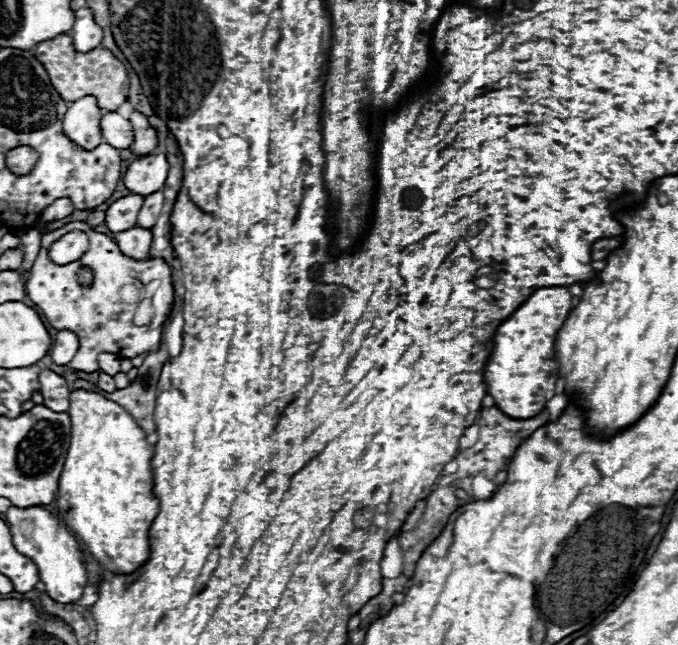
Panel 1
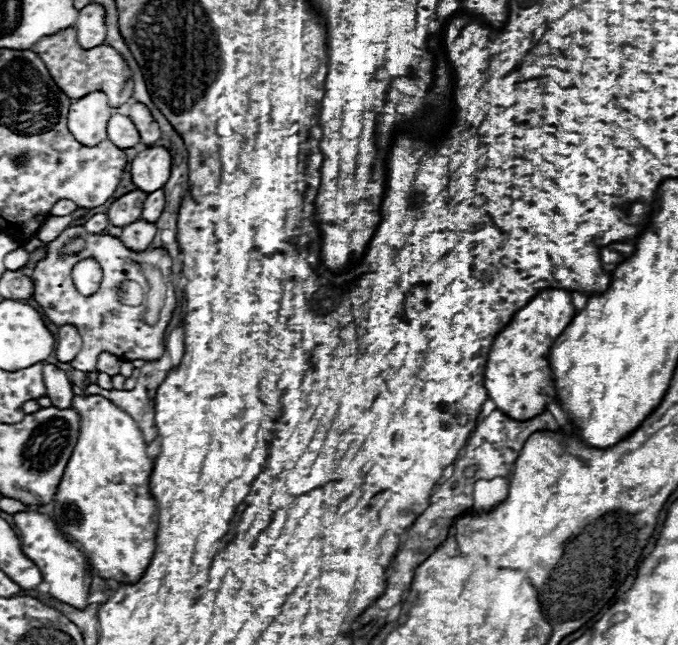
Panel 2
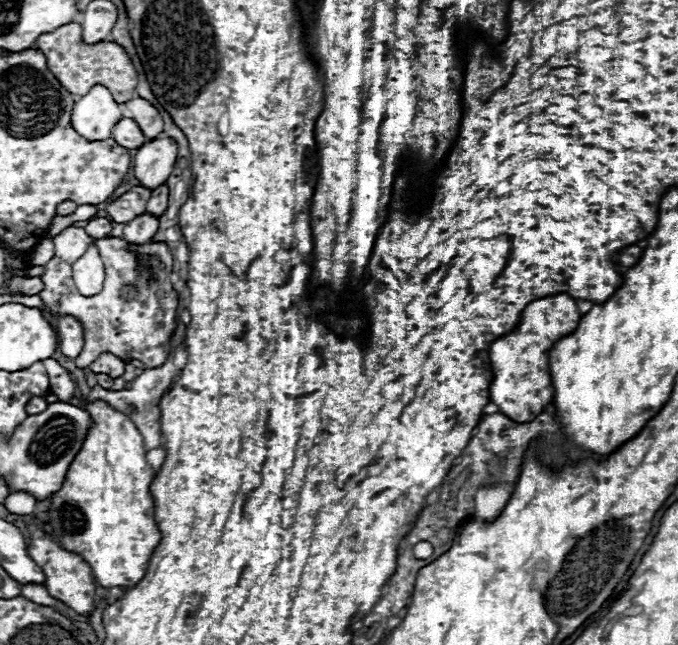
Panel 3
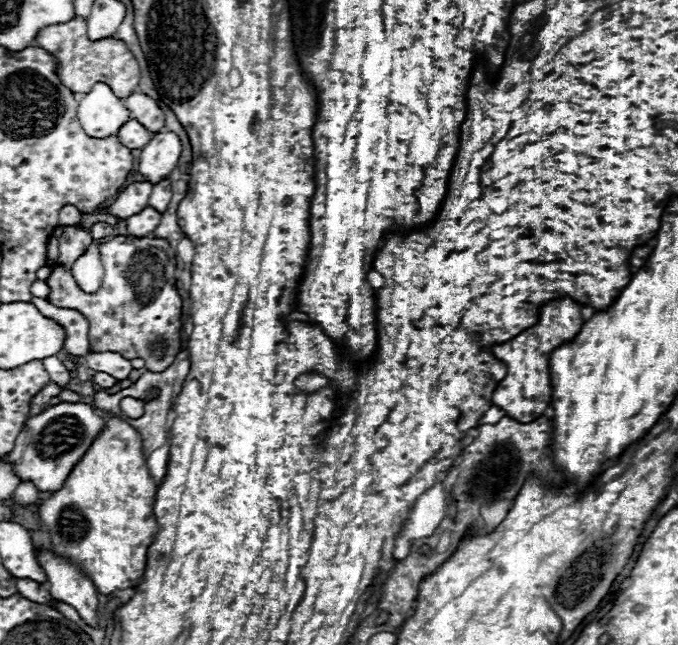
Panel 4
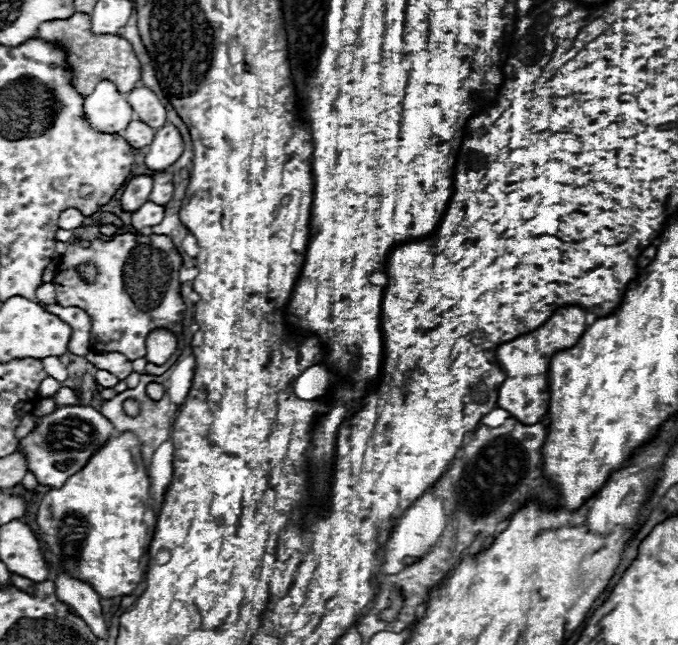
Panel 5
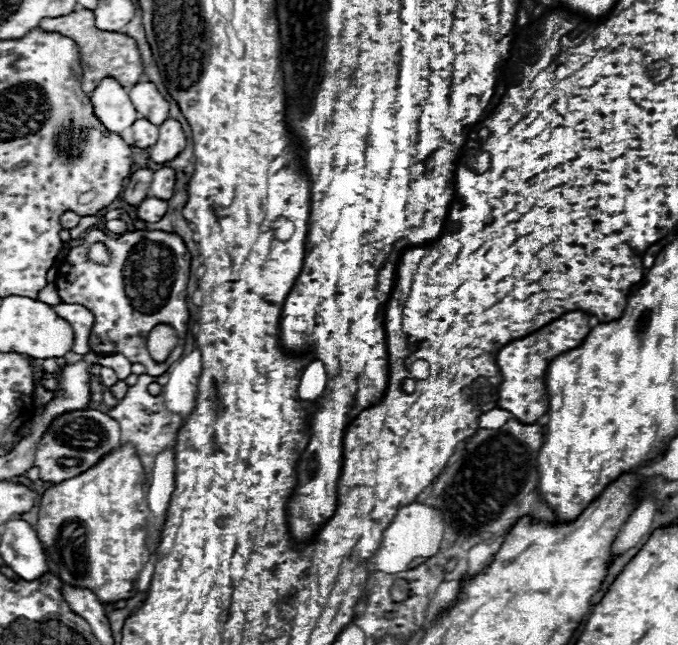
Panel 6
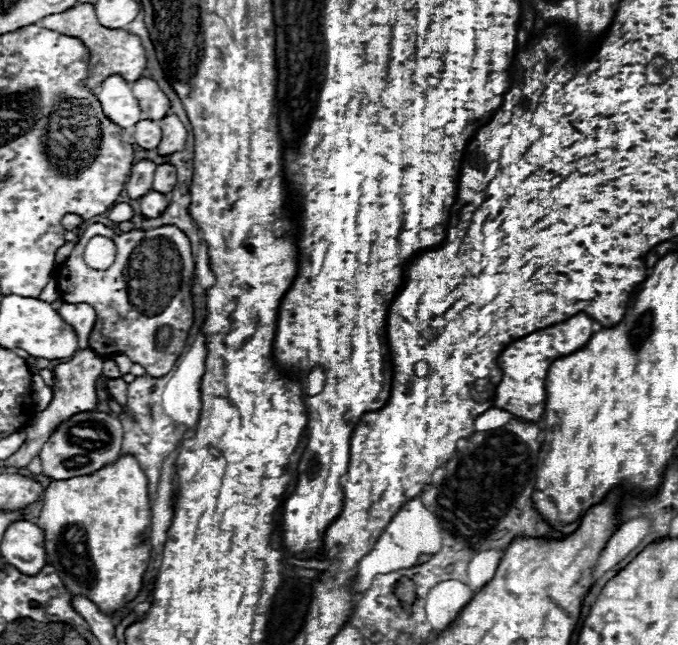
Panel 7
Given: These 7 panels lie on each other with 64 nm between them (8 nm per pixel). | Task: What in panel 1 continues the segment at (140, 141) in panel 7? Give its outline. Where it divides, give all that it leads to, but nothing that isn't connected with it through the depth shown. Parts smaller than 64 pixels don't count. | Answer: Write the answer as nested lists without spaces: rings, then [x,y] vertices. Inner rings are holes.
[[[108,112],[108,114],[102,118],[100,128],[102,128],[104,140],[106,140],[110,146],[114,146],[116,150],[130,148],[132,142],[134,142],[134,130],[132,130],[130,120],[122,118],[118,112]]]

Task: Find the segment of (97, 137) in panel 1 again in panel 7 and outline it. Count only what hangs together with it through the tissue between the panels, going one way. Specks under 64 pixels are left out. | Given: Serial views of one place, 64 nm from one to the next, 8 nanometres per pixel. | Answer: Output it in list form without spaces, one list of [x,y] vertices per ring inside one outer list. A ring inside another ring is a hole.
[[[118,74],[106,78],[100,84],[98,100],[102,102],[102,110],[106,110],[106,116],[120,126],[132,128],[136,122],[142,120],[142,110],[132,94],[132,86]]]

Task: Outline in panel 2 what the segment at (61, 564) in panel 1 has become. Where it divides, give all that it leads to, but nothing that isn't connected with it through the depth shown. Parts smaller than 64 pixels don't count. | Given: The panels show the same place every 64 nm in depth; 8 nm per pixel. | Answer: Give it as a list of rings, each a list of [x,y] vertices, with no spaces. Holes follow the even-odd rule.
[[[20,512],[14,514],[14,522],[16,522],[16,534],[22,540],[22,552],[40,568],[44,582],[50,584],[50,596],[78,610],[86,608],[92,586],[92,572],[88,568],[86,556],[74,544],[66,542],[66,538],[56,528],[54,520],[50,520],[44,514]]]

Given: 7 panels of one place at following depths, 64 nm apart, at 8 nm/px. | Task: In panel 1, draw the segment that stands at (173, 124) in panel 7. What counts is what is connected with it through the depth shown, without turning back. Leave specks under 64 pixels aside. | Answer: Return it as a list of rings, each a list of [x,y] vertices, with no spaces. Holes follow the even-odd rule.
[[[146,154],[136,158],[126,174],[124,174],[124,184],[128,190],[134,194],[150,196],[158,190],[162,190],[166,178],[168,178],[168,160],[166,154]]]

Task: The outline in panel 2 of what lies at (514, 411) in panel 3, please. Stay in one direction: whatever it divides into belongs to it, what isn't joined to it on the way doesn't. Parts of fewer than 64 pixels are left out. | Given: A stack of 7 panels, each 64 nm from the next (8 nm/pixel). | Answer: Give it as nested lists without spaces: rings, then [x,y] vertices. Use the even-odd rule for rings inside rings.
[[[544,290],[534,300],[530,300],[522,310],[518,310],[512,322],[494,338],[488,362],[484,386],[496,408],[510,416],[512,420],[530,420],[546,410],[554,400],[554,380],[550,362],[546,360],[554,340],[572,322],[576,308],[572,306],[572,296],[566,290]]]

